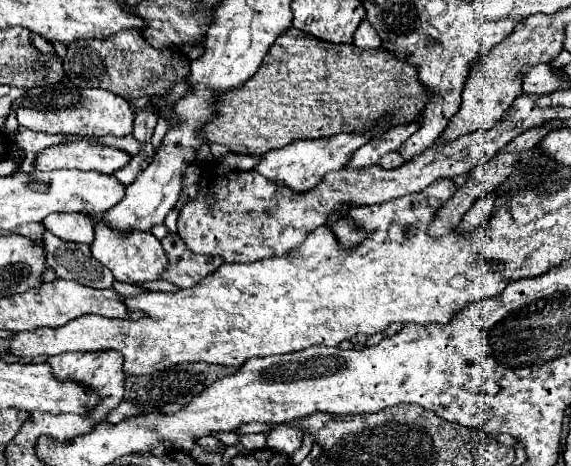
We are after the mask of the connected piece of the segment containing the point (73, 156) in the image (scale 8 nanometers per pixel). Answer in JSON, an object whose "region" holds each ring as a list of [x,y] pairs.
{"region":[[[76,140],[60,146],[50,146],[38,152],[36,170],[62,170],[62,168],[78,168],[78,170],[98,170],[104,174],[112,174],[124,168],[132,156],[114,146],[106,146],[94,140]]]}

